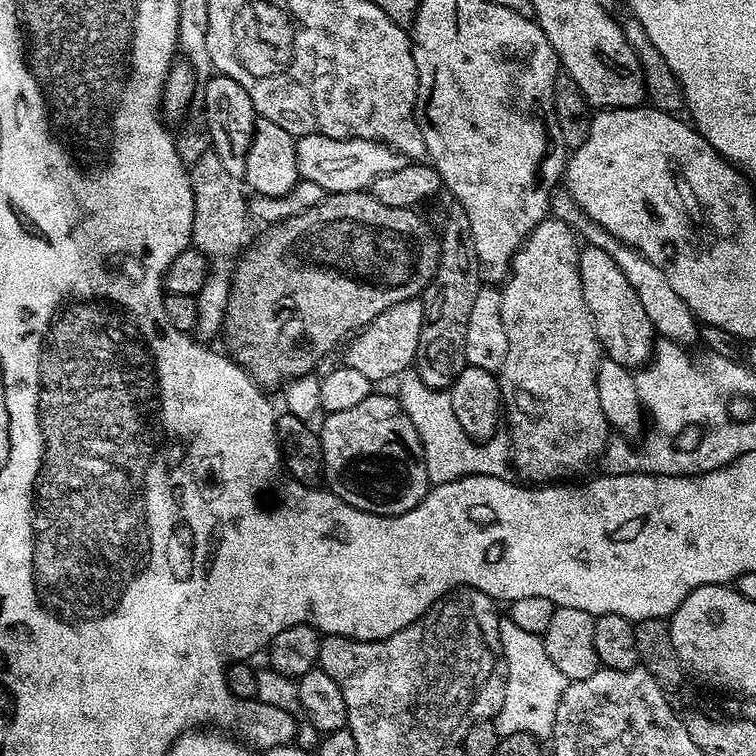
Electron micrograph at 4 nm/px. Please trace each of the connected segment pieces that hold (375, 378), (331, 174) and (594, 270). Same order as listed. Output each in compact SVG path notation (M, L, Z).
M419 297L395 303L347 343L341 363L346 367L356 368L374 384L399 377L415 363L423 321L424 304Z
M317 132L297 139L296 157L300 179L318 183L328 194L365 191L374 178L390 174L390 170L398 170L406 163L399 152L376 140L335 140Z
M584 246L580 249L578 270L582 278L582 298L586 298L603 355L629 370L647 364L652 359L658 333L646 315L642 302L638 302L634 286L626 282L626 274L622 274L618 262L614 262L606 250Z

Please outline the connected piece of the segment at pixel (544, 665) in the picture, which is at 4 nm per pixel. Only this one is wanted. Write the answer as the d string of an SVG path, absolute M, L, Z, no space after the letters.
M511 618L500 621L500 641L508 676L505 679L506 698L502 702L500 712L494 717L497 732L501 737L510 734L551 737L558 702L562 702L562 694L567 690L570 681L551 662L543 639L514 626Z

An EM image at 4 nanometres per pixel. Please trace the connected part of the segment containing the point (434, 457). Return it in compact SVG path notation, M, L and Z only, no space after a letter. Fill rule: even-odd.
M419 374L401 375L398 383L400 405L402 410L406 410L406 418L414 422L414 430L418 430L424 465L433 485L445 484L459 476L504 476L509 471L510 440L507 435L497 434L486 442L474 441L468 437L466 430L462 430L462 426L458 426L458 418L454 418L454 406L447 391L426 386Z

